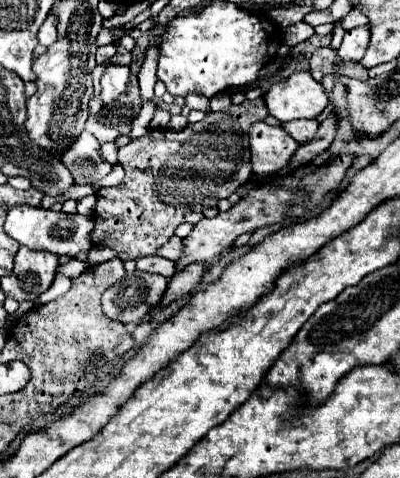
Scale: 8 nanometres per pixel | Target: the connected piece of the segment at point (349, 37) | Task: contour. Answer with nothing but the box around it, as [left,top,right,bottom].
[337,25,369,61]

